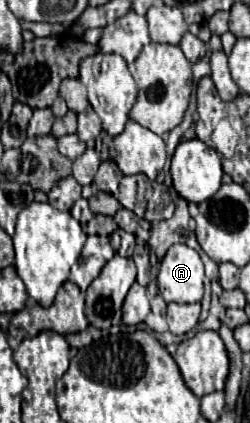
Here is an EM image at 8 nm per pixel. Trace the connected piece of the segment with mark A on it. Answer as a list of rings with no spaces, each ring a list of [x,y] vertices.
[[[173,244],[159,268],[159,292],[165,302],[193,304],[203,298],[203,262],[187,244]]]

